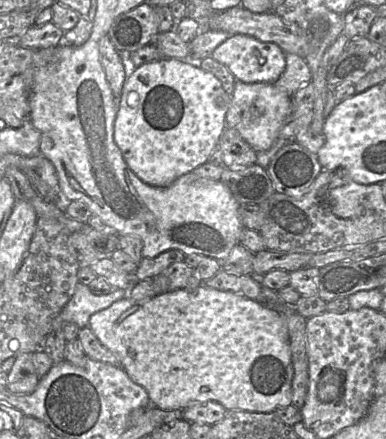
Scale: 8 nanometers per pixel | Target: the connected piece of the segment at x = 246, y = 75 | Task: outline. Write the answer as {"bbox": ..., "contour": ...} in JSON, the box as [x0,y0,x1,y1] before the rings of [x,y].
{"bbox":[210,34,286,83],"contour":[[[234,34],[217,46],[210,55],[225,65],[237,81],[274,83],[286,66],[285,52],[273,42],[263,42],[246,34]]]}

